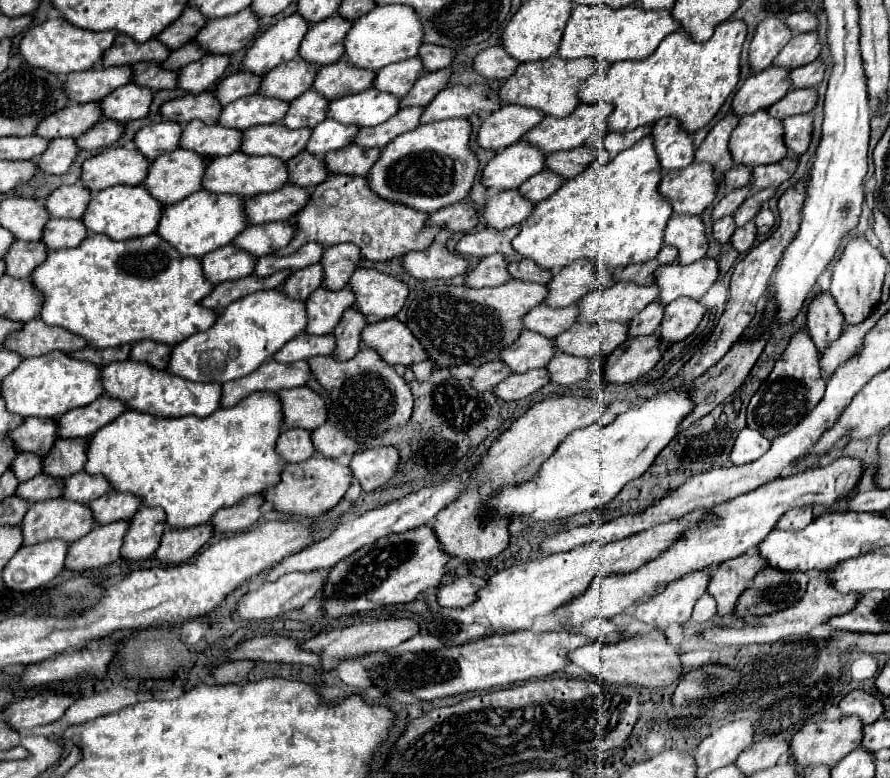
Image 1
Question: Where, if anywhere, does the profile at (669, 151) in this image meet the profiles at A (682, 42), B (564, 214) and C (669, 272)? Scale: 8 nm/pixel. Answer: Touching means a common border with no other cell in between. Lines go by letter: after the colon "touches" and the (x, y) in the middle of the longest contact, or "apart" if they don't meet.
A: touches (675, 120)
B: touches (655, 154)
C: apart

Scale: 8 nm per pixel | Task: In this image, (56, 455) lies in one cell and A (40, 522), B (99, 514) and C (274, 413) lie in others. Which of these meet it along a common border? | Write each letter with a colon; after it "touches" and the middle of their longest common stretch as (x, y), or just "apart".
A: apart
B: apart
C: touches (85, 454)

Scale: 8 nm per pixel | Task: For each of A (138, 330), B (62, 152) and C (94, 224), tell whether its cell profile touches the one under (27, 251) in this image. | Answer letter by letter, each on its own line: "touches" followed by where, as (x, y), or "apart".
A: touches (38, 265)
B: apart
C: apart

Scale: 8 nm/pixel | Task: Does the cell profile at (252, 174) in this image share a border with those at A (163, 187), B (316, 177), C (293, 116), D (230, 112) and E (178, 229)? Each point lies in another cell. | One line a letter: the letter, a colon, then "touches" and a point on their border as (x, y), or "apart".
A: touches (202, 174)
B: touches (287, 173)
C: apart
D: apart
E: touches (222, 194)

